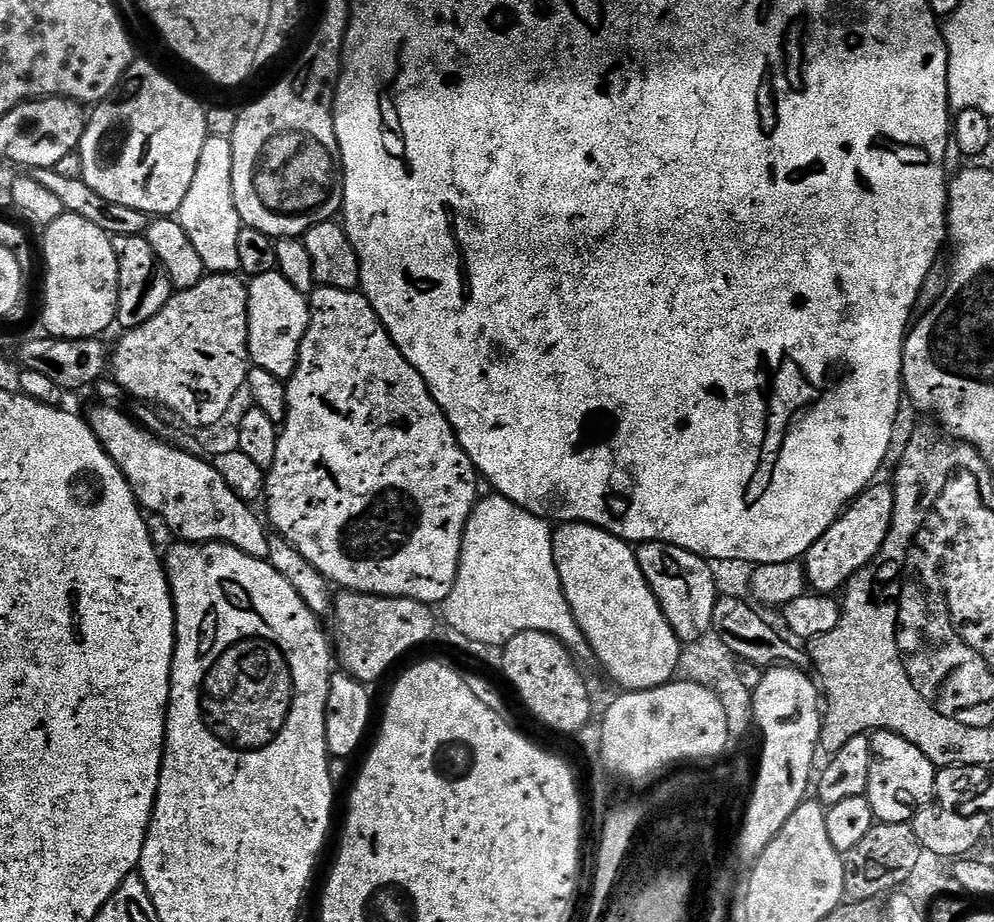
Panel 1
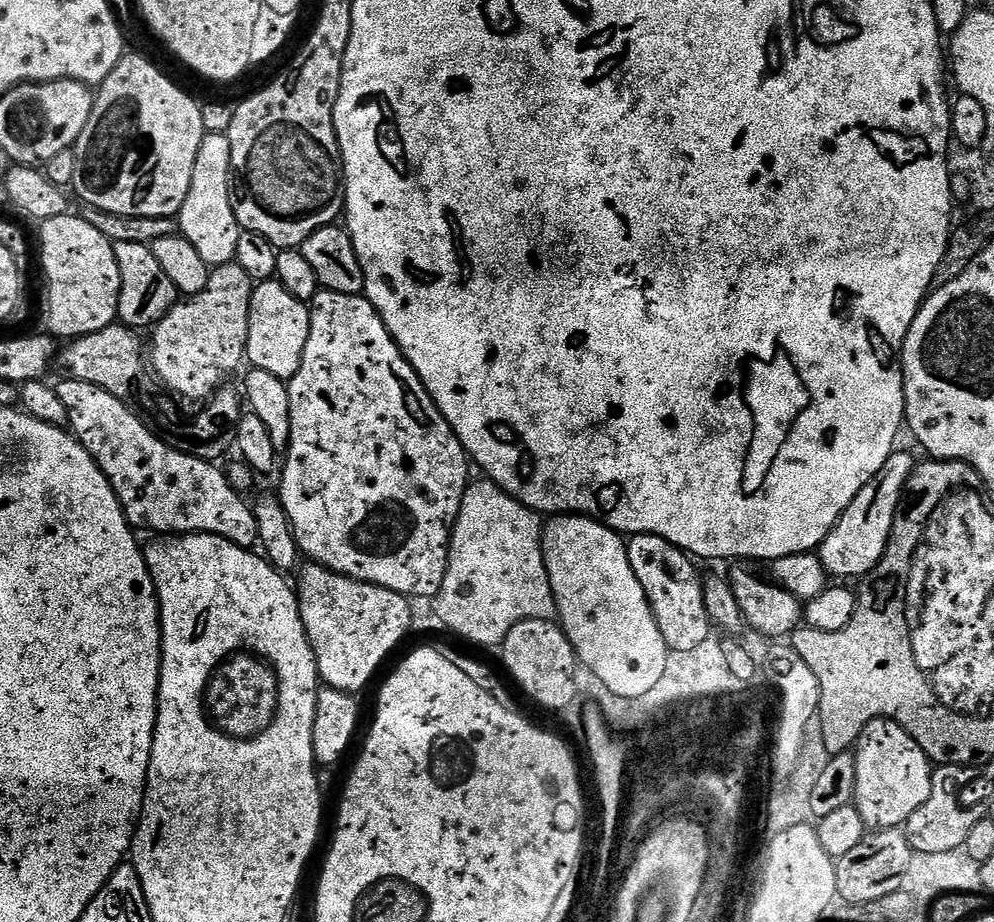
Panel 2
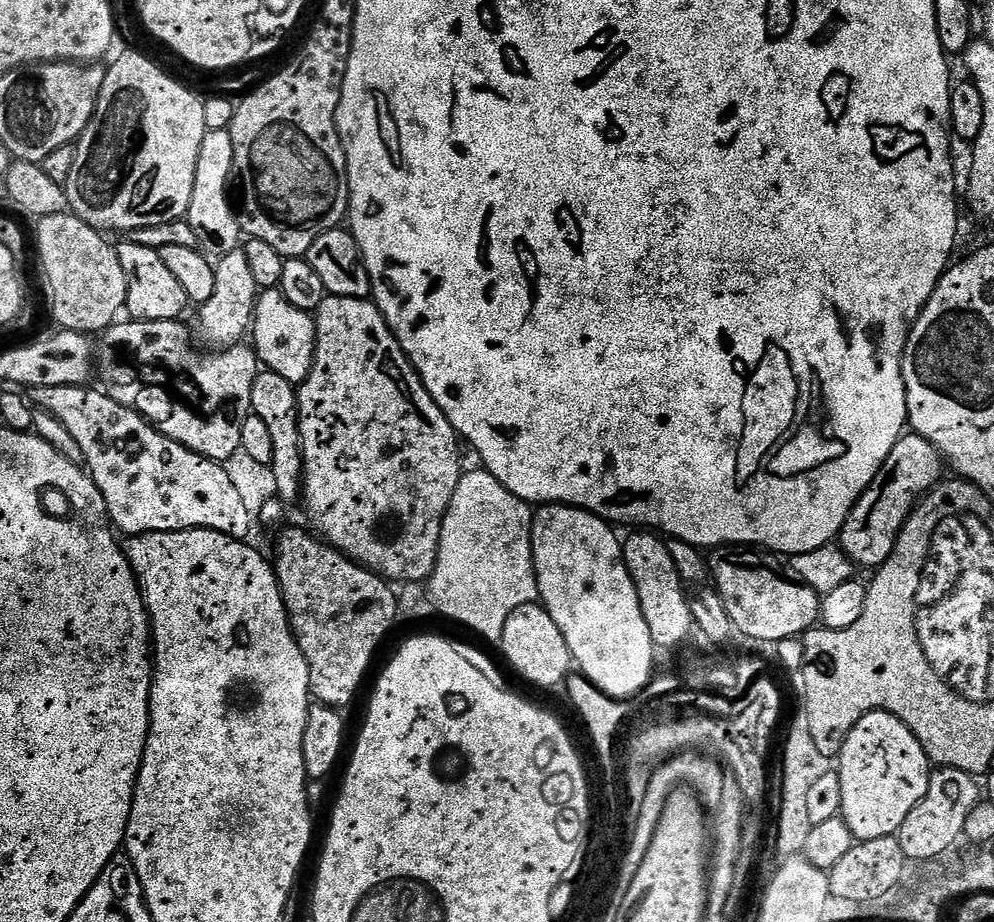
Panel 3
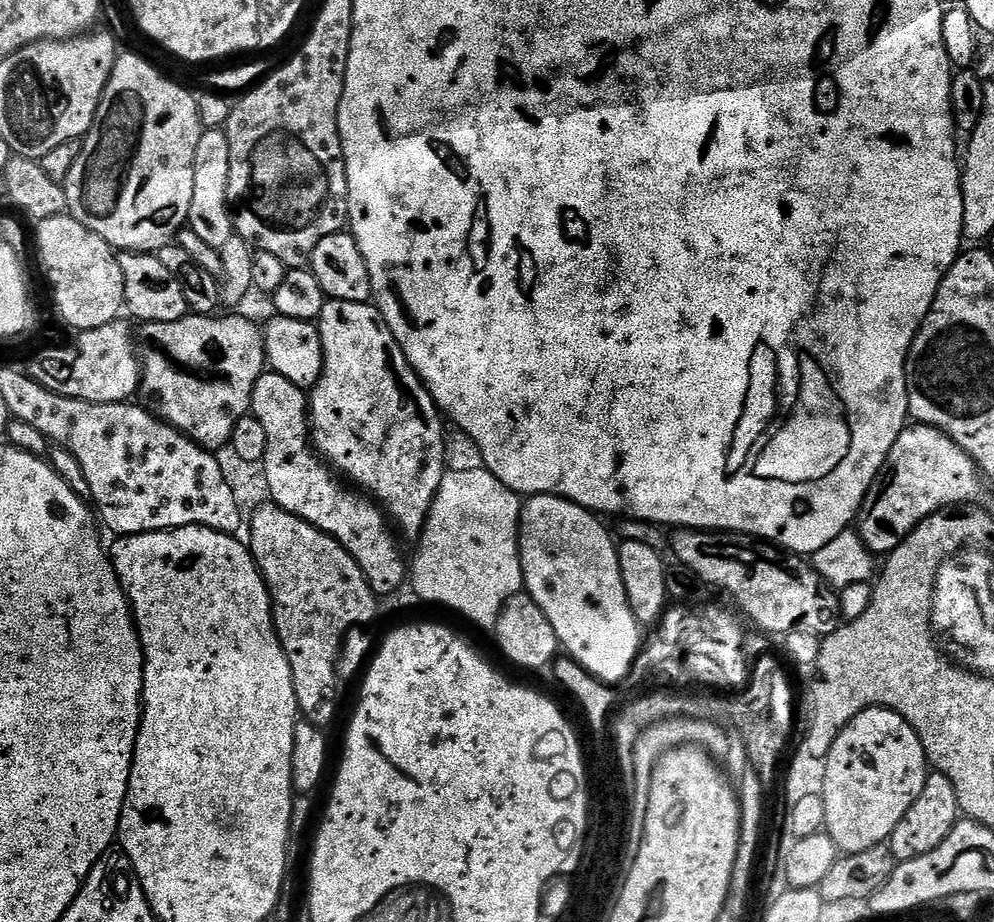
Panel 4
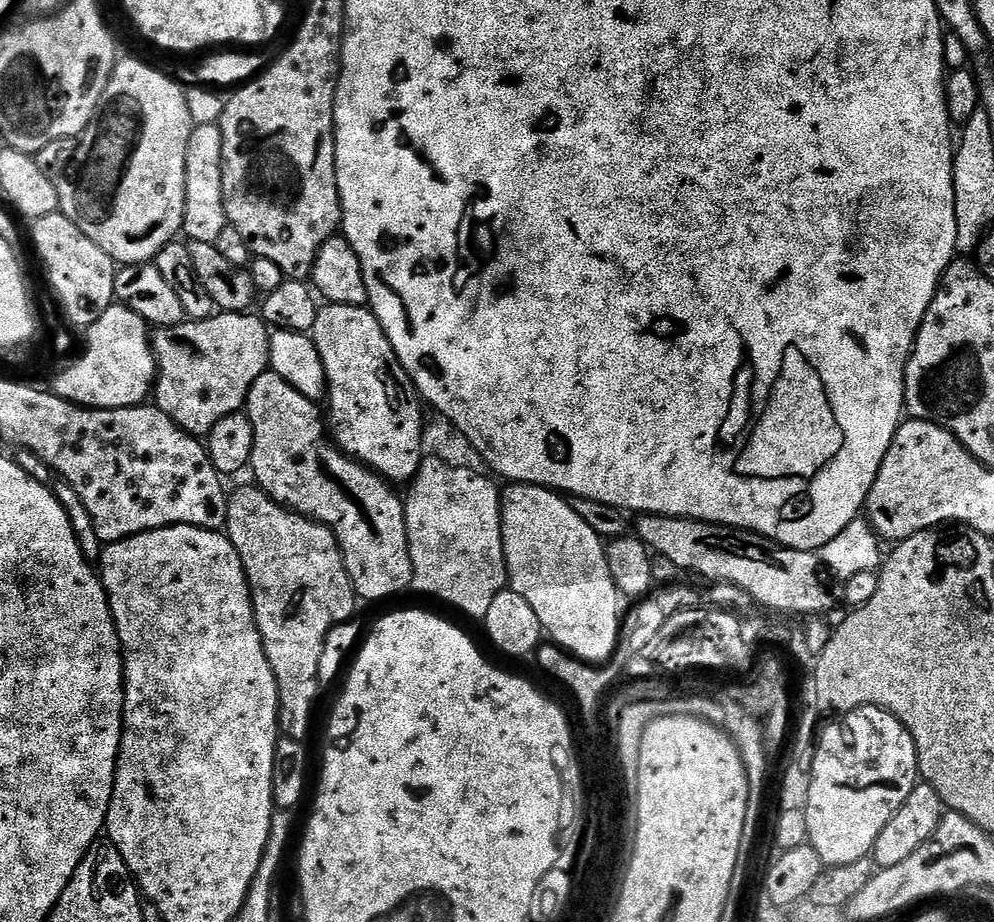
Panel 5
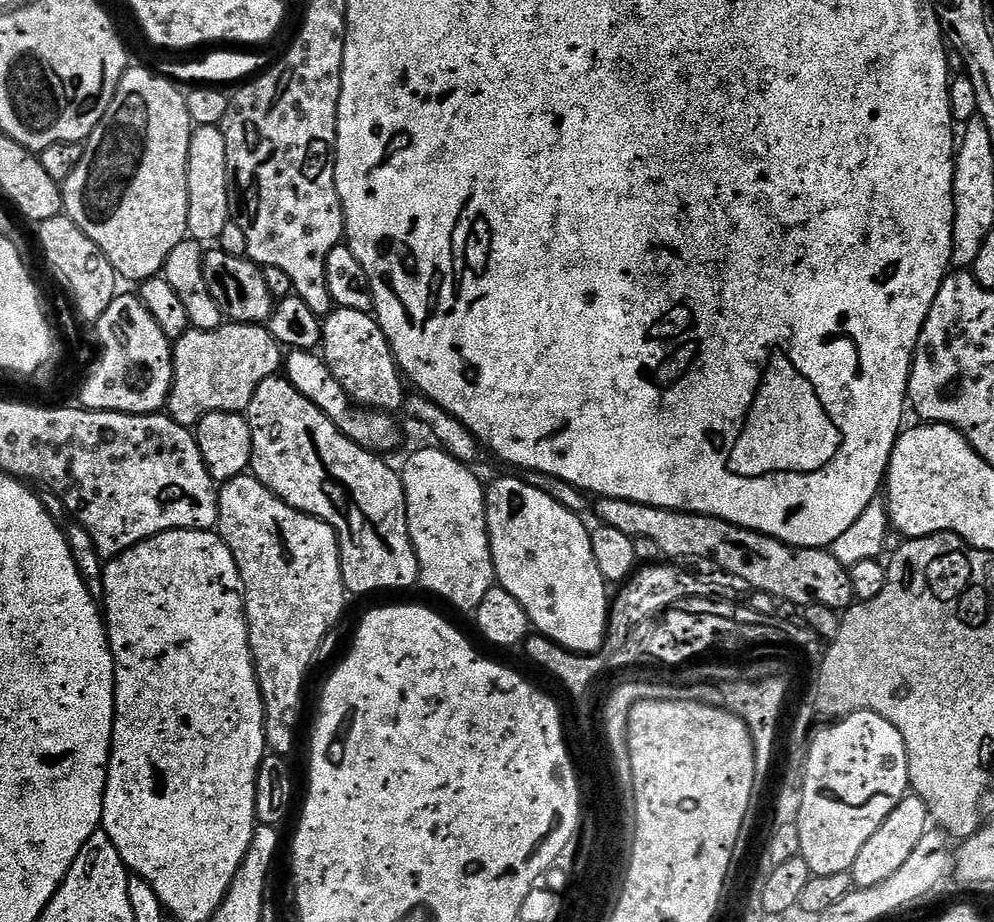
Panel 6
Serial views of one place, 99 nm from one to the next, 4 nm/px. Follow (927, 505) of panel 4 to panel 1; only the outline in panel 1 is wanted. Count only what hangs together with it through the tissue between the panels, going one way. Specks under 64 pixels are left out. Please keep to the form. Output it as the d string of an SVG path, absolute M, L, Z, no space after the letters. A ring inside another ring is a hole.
M880 483L865 488L802 558L811 591L817 594L839 593L851 576L858 574L858 570L865 568L878 554L878 550L882 550L886 534L892 528L894 494L891 483Z

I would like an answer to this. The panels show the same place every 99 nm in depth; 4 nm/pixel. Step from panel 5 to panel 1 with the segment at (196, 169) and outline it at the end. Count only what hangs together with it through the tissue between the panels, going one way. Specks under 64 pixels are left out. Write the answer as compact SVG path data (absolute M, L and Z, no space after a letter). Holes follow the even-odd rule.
M209 135L202 154L198 157L198 170L194 170L194 182L182 198L178 219L182 230L194 242L194 250L202 258L205 269L212 274L236 274L238 262L238 234L242 227L240 215L234 206L232 175L234 174L234 150L231 139Z

